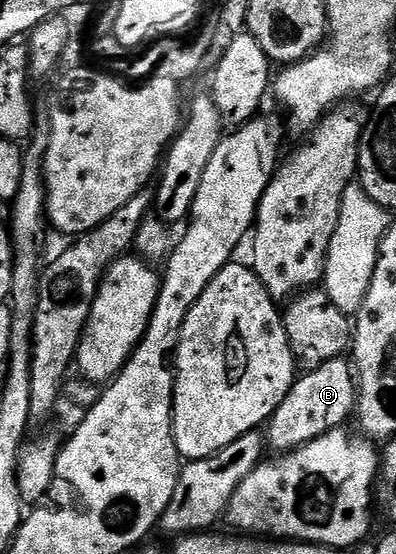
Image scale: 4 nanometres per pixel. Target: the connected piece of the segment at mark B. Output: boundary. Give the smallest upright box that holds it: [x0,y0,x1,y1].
[266,358,356,453]

